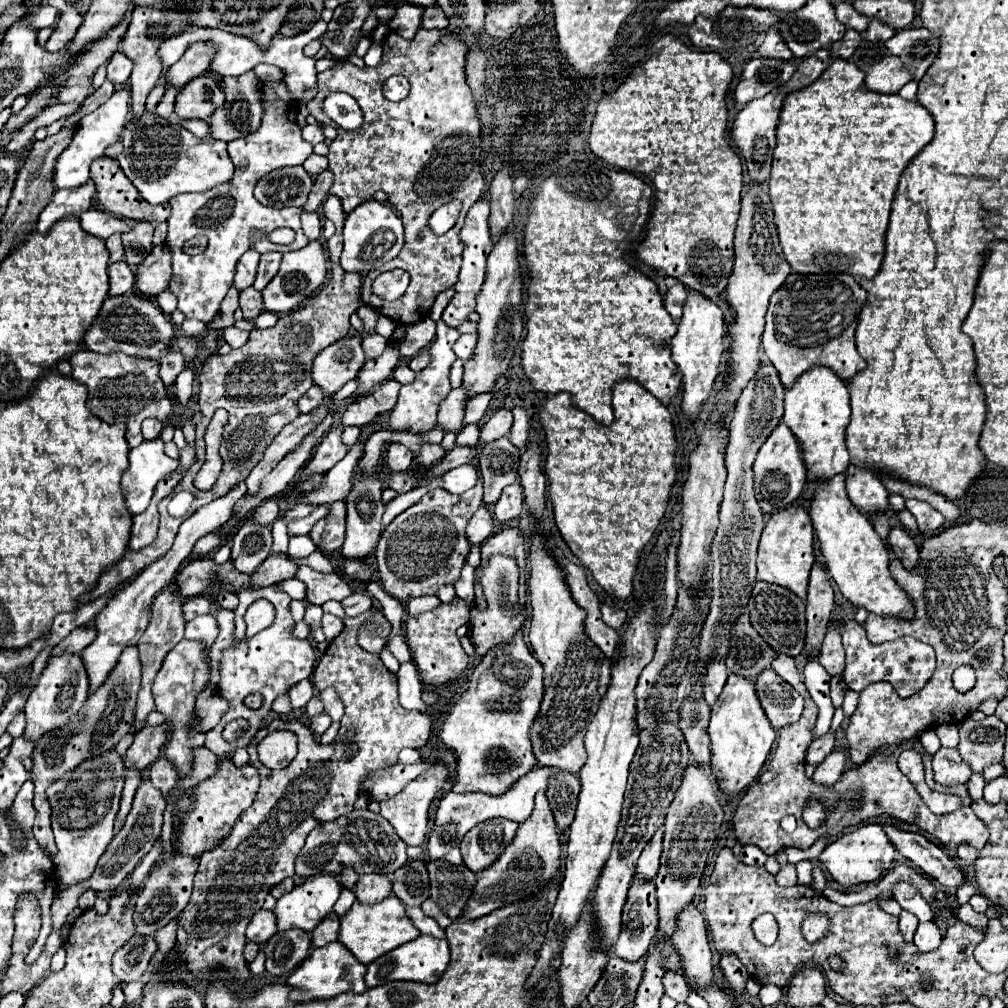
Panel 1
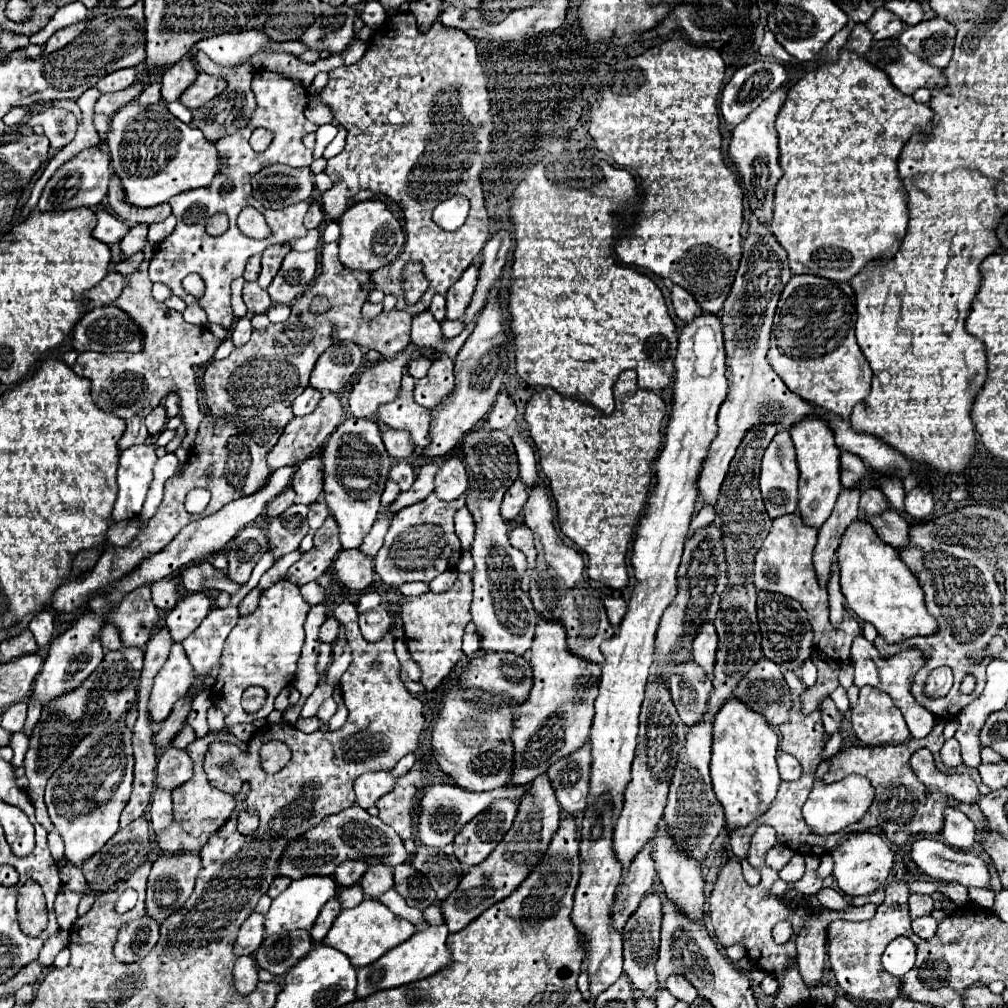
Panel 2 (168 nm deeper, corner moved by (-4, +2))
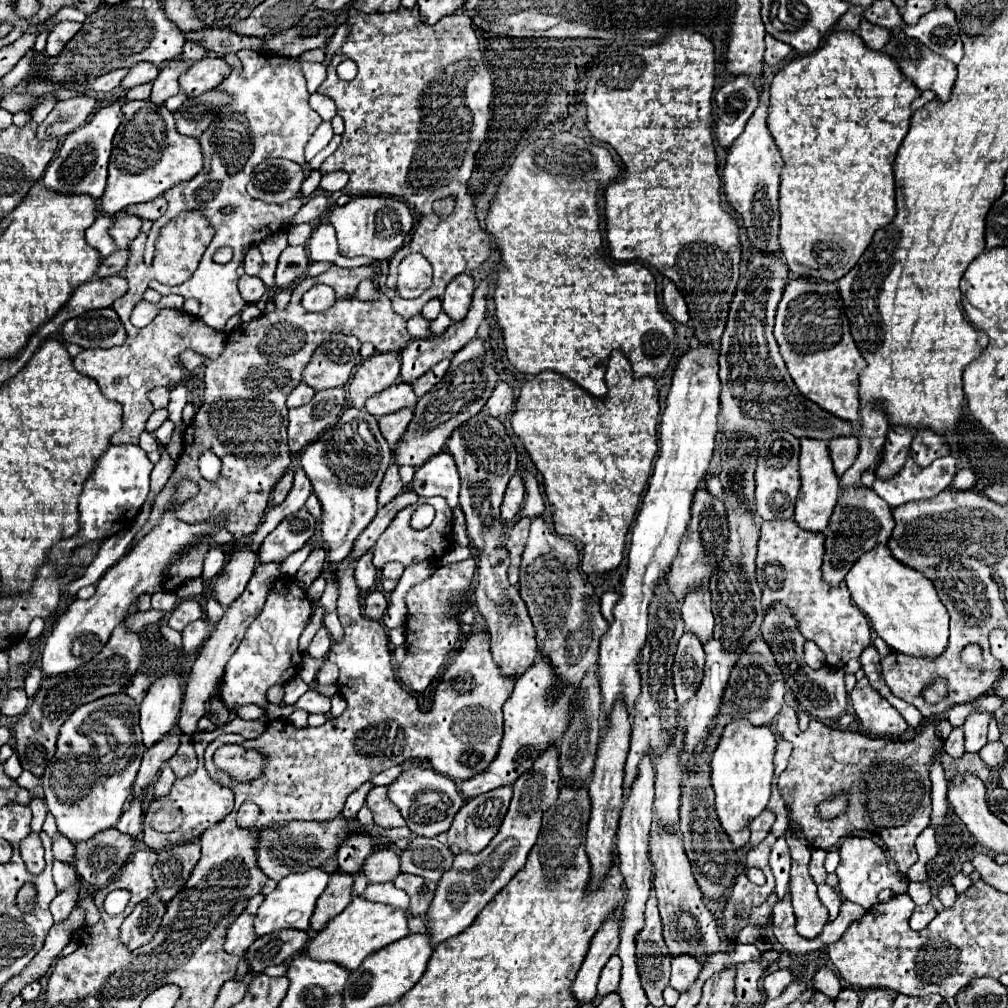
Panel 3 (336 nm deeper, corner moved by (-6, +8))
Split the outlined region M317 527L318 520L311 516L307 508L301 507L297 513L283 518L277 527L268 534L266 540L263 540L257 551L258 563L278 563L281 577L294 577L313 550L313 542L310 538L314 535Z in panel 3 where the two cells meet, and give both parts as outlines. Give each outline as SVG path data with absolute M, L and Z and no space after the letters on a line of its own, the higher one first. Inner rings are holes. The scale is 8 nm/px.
M301 507L297 513L283 518L263 540L257 551L258 563L281 563L300 550L312 538L317 527L318 520L311 516L307 508Z
M308 540L300 550L296 550L296 552L293 552L289 557L281 561L281 563L278 563L281 577L294 577L299 567L308 558L311 550L313 550L313 542Z

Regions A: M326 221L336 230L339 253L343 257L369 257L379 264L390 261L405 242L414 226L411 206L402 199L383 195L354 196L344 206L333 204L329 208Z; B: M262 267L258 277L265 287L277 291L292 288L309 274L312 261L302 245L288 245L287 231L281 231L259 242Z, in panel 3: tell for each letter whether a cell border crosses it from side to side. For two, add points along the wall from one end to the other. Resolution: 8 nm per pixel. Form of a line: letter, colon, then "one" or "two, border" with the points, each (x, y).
A: one
B: two, border (287, 244), (278, 255), (274, 273), (274, 287)

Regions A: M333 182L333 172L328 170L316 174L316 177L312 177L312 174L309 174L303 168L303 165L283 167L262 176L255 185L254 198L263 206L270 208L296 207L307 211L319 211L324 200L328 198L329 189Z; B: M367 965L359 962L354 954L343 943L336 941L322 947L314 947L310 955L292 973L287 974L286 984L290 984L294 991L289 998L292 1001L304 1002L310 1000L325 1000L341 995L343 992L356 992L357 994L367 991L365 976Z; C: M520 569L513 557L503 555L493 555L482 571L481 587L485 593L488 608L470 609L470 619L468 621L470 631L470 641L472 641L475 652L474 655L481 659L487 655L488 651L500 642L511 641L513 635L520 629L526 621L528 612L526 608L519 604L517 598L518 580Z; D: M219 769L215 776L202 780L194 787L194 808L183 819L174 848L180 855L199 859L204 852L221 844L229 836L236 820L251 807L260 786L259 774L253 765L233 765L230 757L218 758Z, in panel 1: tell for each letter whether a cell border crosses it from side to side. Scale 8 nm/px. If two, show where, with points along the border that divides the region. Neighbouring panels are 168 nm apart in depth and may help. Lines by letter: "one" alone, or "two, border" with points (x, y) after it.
A: two, border (314, 177), (303, 206), (304, 208)
B: one
C: one
D: one

